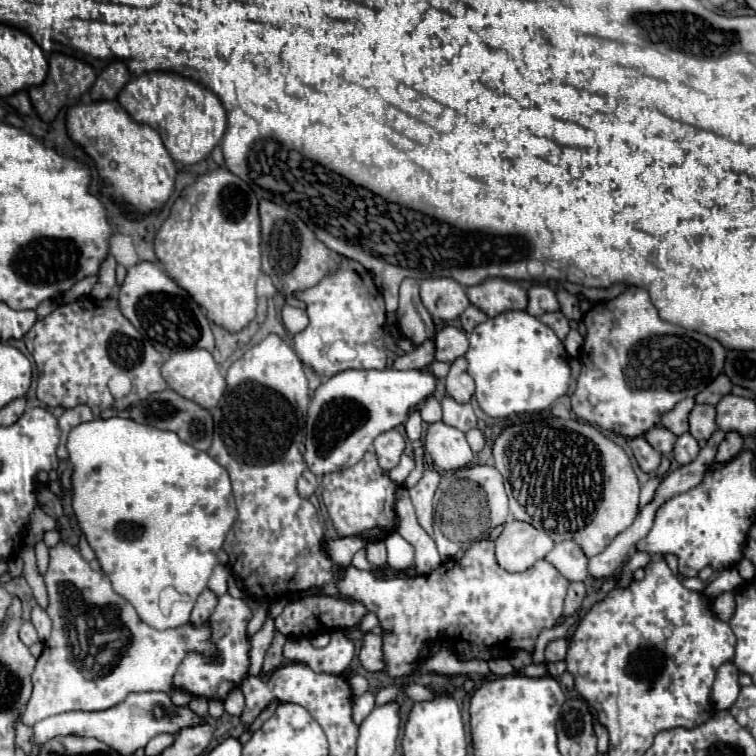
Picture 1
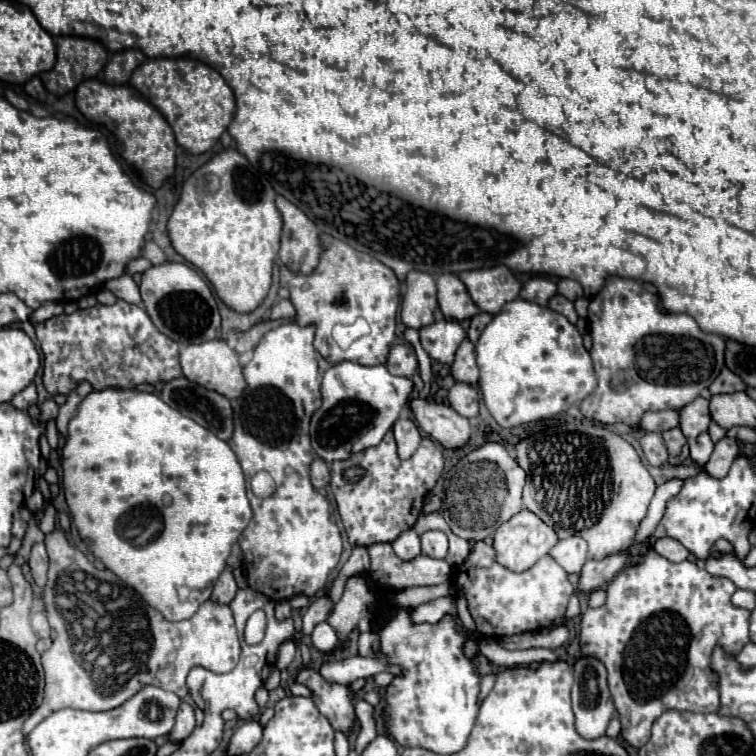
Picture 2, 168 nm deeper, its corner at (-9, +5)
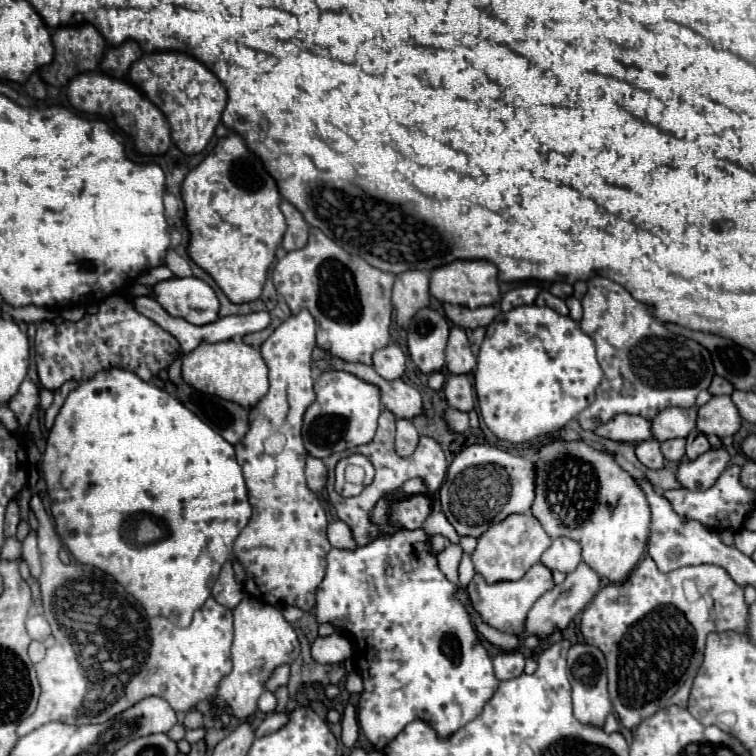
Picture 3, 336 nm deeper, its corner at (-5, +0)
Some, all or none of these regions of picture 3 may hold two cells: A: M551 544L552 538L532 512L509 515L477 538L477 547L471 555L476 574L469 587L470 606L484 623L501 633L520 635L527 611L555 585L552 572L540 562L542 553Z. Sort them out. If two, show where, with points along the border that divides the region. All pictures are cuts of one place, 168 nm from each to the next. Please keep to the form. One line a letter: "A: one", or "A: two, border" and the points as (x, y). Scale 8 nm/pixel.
A: two, border (539, 562), (536, 562), (516, 580), (499, 580), (489, 583), (478, 573), (476, 574)

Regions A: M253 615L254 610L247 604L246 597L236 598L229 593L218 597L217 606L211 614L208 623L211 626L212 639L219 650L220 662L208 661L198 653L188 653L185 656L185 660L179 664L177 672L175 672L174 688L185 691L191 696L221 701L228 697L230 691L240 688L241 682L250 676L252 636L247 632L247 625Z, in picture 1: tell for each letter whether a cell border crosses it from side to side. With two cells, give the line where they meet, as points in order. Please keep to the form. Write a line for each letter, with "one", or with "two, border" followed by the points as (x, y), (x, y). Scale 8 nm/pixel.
A: one

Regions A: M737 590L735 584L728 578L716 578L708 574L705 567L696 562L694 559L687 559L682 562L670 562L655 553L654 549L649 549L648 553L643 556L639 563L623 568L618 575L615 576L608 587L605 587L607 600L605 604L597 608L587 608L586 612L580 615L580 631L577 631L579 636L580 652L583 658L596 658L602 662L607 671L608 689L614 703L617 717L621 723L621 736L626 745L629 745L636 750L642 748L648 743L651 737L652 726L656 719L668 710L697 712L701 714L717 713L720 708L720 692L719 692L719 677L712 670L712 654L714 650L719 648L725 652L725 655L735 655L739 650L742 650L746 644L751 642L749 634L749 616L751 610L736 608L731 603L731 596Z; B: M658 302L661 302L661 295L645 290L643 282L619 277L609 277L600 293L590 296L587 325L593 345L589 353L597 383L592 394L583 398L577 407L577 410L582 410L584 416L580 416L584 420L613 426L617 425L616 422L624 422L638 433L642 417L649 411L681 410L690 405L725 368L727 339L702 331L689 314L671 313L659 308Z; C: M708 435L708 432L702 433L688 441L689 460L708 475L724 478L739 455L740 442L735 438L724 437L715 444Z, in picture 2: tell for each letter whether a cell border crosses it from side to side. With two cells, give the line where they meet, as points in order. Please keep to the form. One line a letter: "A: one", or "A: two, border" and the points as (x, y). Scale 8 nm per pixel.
A: one
B: one
C: two, border (715, 444), (709, 458), (700, 466)

